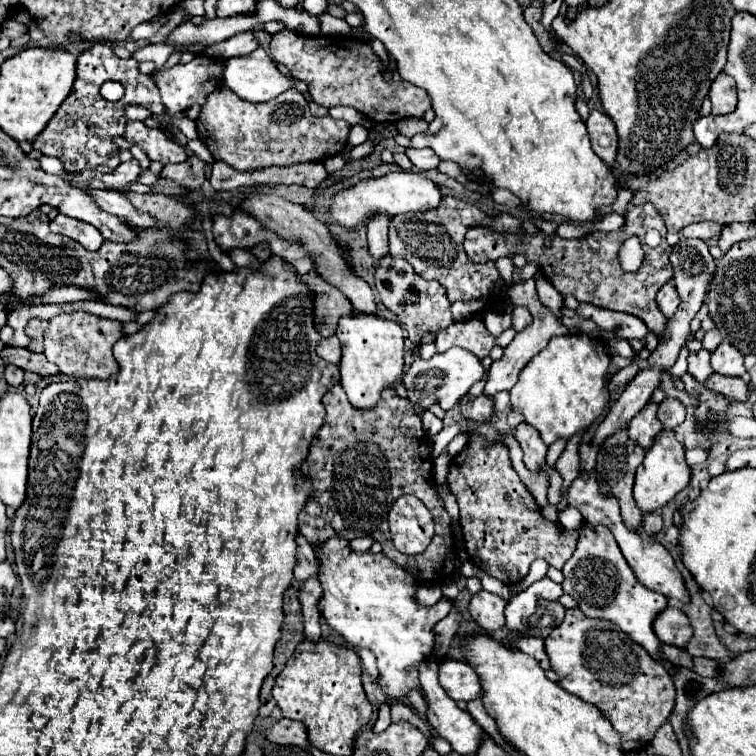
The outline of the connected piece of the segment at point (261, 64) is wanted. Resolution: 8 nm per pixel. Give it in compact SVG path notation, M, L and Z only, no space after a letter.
M262 46L250 56L226 60L222 78L226 88L234 90L242 100L248 102L268 102L288 88L301 93L308 91L305 82L282 76L276 68L276 62L272 60L272 56L268 56L268 52L264 52Z

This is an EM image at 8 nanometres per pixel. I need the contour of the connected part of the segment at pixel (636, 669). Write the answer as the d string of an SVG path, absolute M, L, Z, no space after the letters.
M572 608L566 612L564 622L548 634L548 638L544 640L544 650L550 658L552 670L560 678L560 686L566 692L576 694L584 702L594 704L602 712L602 716L610 720L612 728L620 734L624 750L632 750L632 746L648 744L654 738L656 730L668 720L676 698L674 682L670 674L642 646L638 646L622 630L618 630L616 624L608 620L588 618L578 608Z

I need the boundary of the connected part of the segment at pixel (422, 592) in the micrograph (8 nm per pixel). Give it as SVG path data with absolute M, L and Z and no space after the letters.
M420 584L416 588L416 602L422 604L422 606L434 606L438 600L442 598L442 592L440 592L440 586L436 584Z

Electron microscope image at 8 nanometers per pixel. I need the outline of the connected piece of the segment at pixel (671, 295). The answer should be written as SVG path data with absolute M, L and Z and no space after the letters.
M670 282L664 284L664 286L660 288L656 300L658 300L658 306L660 306L662 314L664 314L666 318L672 318L672 314L676 312L676 308L678 308L678 304L680 304L680 296L676 294L676 286L670 284Z

